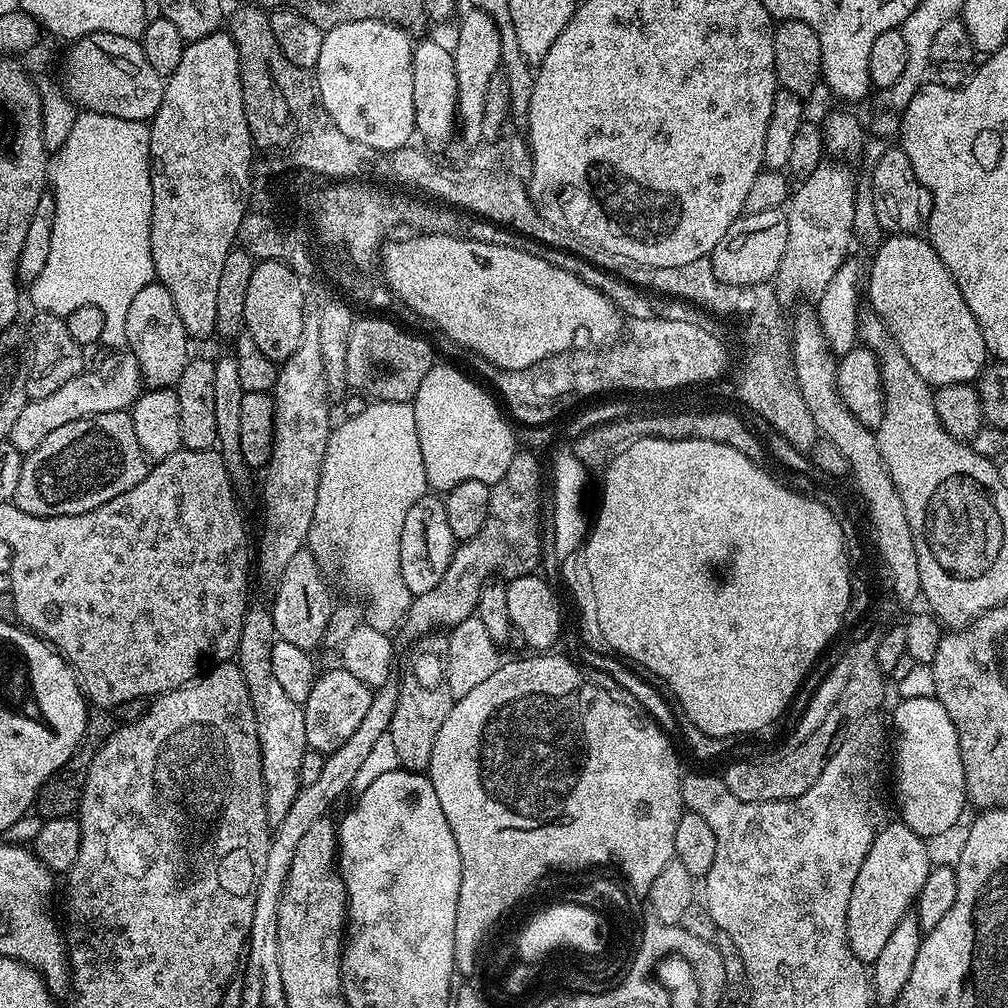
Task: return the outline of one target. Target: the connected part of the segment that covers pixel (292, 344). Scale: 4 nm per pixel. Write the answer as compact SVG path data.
M261 260L254 274L250 274L250 287L246 289L246 314L244 328L247 335L258 342L258 350L273 362L283 362L294 354L301 341L302 326L306 315L304 288L301 277L291 272L277 260Z

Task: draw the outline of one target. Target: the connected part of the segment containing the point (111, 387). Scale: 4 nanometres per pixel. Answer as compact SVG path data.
M116 350L108 354L97 368L91 368L79 372L77 376L70 378L70 382L58 386L54 394L28 401L8 435L8 440L19 452L27 454L34 451L53 430L58 430L58 426L66 426L66 422L78 422L78 418L90 418L94 414L131 409L132 403L142 391L140 367L134 354L130 350Z

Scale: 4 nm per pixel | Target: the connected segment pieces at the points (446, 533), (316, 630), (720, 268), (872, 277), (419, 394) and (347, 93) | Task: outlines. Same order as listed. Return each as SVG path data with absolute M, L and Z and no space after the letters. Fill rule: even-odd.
M425 494L406 510L406 523L402 525L402 542L400 543L400 565L402 582L410 590L413 598L434 590L450 566L450 558L456 550L457 541L450 534L450 522L446 518L446 506L443 499L436 494Z
M305 550L290 558L286 570L282 570L282 578L274 586L276 597L270 600L274 630L279 639L302 646L302 650L307 652L323 643L334 607L334 599L328 593L328 584L324 579L325 573L312 552Z
M781 209L765 210L762 213L747 213L739 216L726 230L726 235L711 254L714 274L727 284L750 286L766 284L775 277L778 266L786 254L786 218Z
M892 234L875 249L872 269L866 272L868 300L871 311L879 316L896 340L896 345L906 354L906 362L918 370L918 374L930 386L941 388L947 384L972 384L989 363L988 347L982 338L982 330L958 290L958 282L946 270L942 258L920 234Z
M437 363L427 372L412 401L415 426L429 487L436 492L447 492L459 482L480 481L489 486L498 483L518 451L509 419L499 403L472 379L452 366Z
M359 20L346 22L342 26L334 26L324 33L322 51L318 54L318 62L314 69L314 88L318 93L318 104L324 107L324 112L329 116L331 127L342 130L346 138L354 138L354 142L362 142L367 147L372 147L380 152L401 151L403 144L416 132L416 119L414 118L414 74L412 73L412 49L414 40L409 33L396 24L388 24L384 20Z

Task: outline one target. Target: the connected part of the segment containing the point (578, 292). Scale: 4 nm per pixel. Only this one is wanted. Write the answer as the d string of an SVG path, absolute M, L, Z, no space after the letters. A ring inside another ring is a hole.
M430 234L385 244L380 267L383 280L397 301L400 299L410 311L437 324L454 343L489 360L486 362L495 369L516 372L530 368L560 352L575 349L580 335L588 336L587 343L592 346L611 345L621 335L622 313L613 300L594 290L594 286L586 286L570 270L550 266L543 258L526 254L526 250Z

